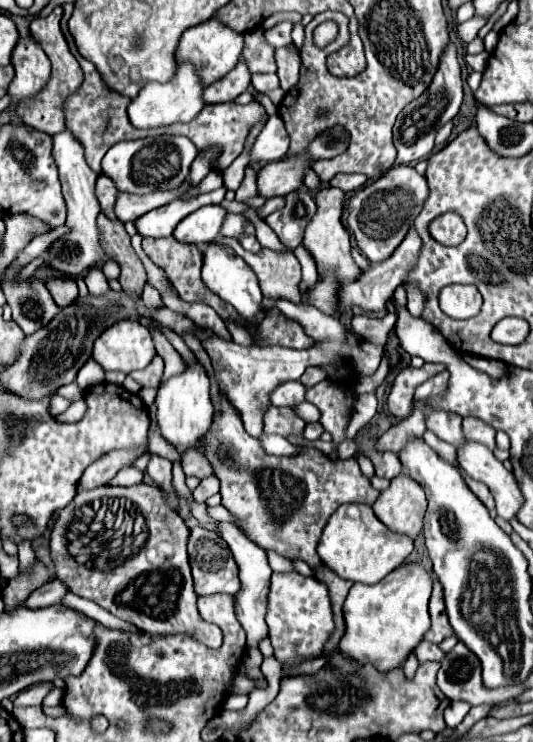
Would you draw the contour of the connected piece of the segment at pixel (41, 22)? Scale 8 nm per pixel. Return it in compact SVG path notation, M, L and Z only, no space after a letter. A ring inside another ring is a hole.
M56 6L56 8L54 8L48 16L44 16L44 18L34 18L34 20L30 22L30 36L32 36L38 44L42 44L42 50L46 52L46 56L48 56L50 62L52 62L52 74L50 74L48 86L46 86L40 94L36 94L34 100L26 102L26 106L22 106L18 112L20 112L20 116L22 116L22 120L24 120L26 126L54 136L54 134L58 134L58 132L62 132L62 130L66 128L64 102L66 102L66 98L68 98L74 90L78 90L78 86L82 84L84 74L82 74L82 68L80 68L78 60L72 56L72 52L70 52L70 48L68 48L68 44L66 44L66 38L64 38L62 30L60 30L60 6Z

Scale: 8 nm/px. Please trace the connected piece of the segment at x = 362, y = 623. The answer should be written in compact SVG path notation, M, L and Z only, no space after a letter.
M408 562L398 566L396 570L392 570L390 576L386 576L384 580L380 580L378 584L354 584L346 602L344 602L344 620L346 620L346 632L340 640L340 652L344 652L346 656L350 654L352 660L358 662L370 662L374 664L378 670L386 672L392 668L398 668L404 664L404 660L408 658L408 654L418 646L418 642L422 640L424 632L430 628L430 616L428 616L428 600L432 594L432 586L434 586L434 574L430 570L426 570L420 562Z

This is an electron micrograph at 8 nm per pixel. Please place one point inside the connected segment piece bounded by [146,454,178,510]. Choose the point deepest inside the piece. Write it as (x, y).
(160, 470)

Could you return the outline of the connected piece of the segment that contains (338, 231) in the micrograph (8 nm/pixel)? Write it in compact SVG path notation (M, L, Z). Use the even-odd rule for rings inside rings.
M322 186L316 194L316 204L318 204L318 210L316 210L316 216L312 218L312 222L308 224L306 228L306 234L304 234L304 248L314 256L314 262L318 266L318 274L324 276L328 272L332 272L340 284L346 284L346 282L356 282L356 278L362 274L362 270L356 266L350 250L352 250L352 244L350 244L350 234L344 230L342 222L340 222L340 214L342 214L342 198L344 198L344 192L340 188L332 188L332 186Z

